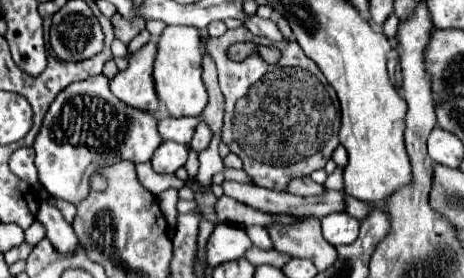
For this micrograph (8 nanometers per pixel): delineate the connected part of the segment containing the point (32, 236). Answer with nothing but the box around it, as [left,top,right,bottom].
[25,220,47,244]

